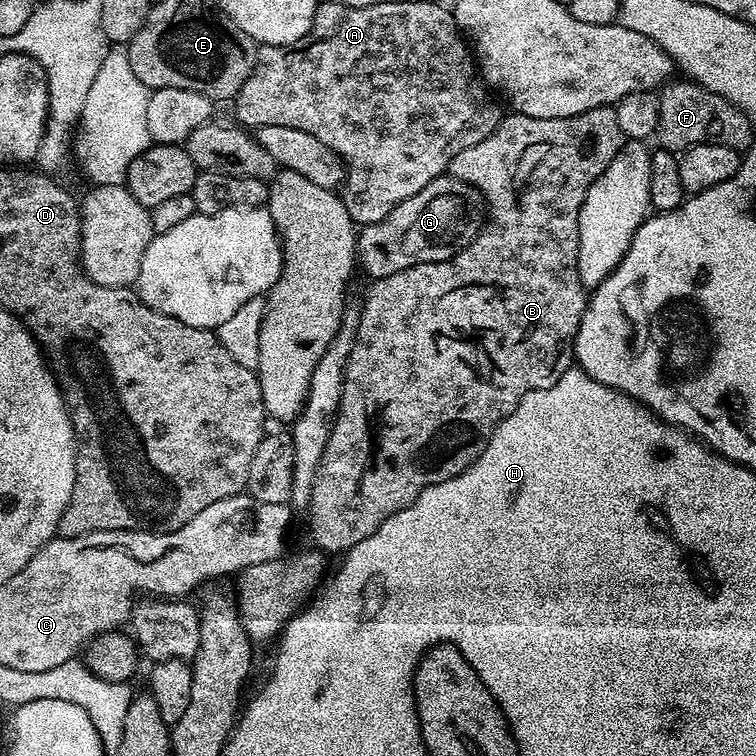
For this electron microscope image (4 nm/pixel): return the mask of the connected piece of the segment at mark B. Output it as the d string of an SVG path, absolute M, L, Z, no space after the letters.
M612 106L586 110L570 117L540 118L508 114L491 134L482 138L482 142L462 150L462 154L448 163L451 176L476 189L486 205L487 219L489 216L492 221L489 224L487 221L474 242L470 242L470 246L463 248L454 258L446 262L419 264L398 274L390 274L371 285L372 289L364 300L364 308L359 309L360 321L356 327L356 338L352 342L348 364L344 368L340 409L336 411L332 433L326 442L320 465L316 468L316 485L312 488L310 505L312 521L308 528L312 531L311 543L317 549L325 554L349 552L355 544L362 542L362 538L370 538L370 534L374 534L374 530L378 530L386 518L398 514L398 510L410 507L418 494L422 494L422 490L462 474L462 470L470 467L484 453L484 447L490 442L494 430L514 411L526 394L554 386L564 371L573 367L576 335L586 307L586 289L578 274L578 214L582 210L586 190L590 190L602 170L614 162L625 143L626 137L622 134L622 126L618 126L616 109Z

